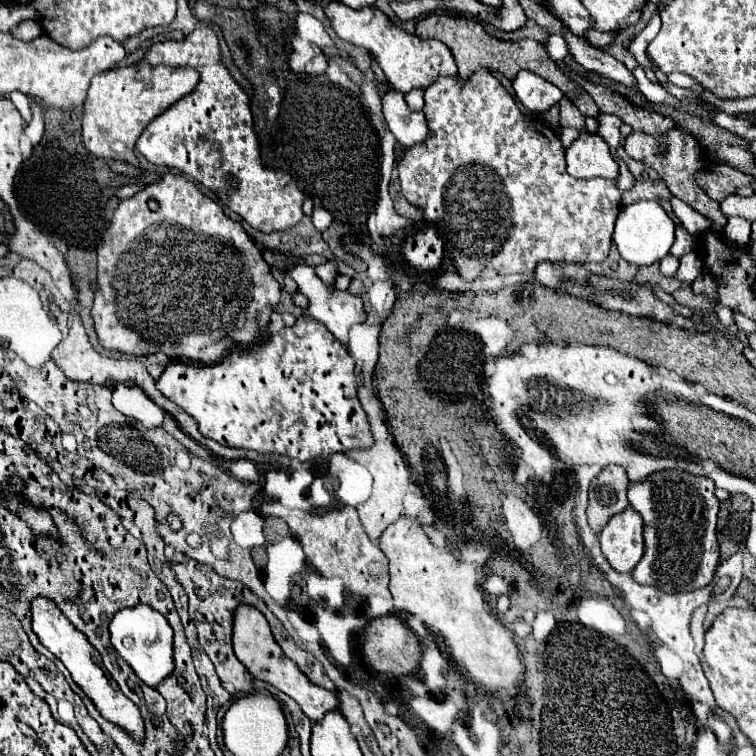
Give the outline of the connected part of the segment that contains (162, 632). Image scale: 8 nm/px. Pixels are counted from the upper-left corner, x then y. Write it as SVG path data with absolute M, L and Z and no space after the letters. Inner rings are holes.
M134 606L120 610L110 622L110 636L116 652L130 664L134 674L150 688L156 688L174 672L172 628L168 620L150 606Z

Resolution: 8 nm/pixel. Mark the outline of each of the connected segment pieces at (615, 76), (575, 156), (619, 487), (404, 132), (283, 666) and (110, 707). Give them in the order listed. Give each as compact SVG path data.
M564 26L564 40L568 44L568 50L572 52L574 60L584 66L588 72L596 72L608 80L620 82L624 86L634 86L636 80L632 76L632 72L628 72L628 68L618 62L614 56L610 56L604 50L598 50L596 46L592 46L586 38L580 38L576 34L572 34L566 26Z
M580 134L566 150L568 172L574 178L610 178L618 176L618 164L610 156L608 144L598 134Z
M622 466L604 468L590 484L590 504L588 504L588 520L590 528L600 534L608 520L624 508L628 508L628 492L630 478Z
M388 88L382 94L382 112L390 132L402 146L410 148L414 144L420 144L422 138L426 138L428 128L424 114L410 110L402 92Z
M240 604L240 608L234 614L234 636L232 636L232 642L234 642L234 654L236 654L236 658L256 678L260 678L260 680L276 686L280 692L288 694L312 722L322 720L326 712L338 710L338 706L340 706L338 696L334 692L330 692L330 690L314 686L304 676L304 672L290 658L286 658L286 654L282 652L282 648L276 644L276 640L274 640L274 636L270 632L270 626L266 624L266 618L256 608L250 608L248 604Z
M34 598L34 602L32 602L32 628L34 628L36 636L40 638L40 642L68 668L72 680L94 702L94 706L102 714L102 718L106 718L114 726L122 728L126 734L130 734L130 738L134 742L142 744L144 742L144 722L138 712L138 706L132 700L128 700L126 696L122 696L122 692L118 692L118 686L114 684L114 680L110 676L106 676L106 668L102 668L102 658L98 656L98 652L94 652L94 646L86 640L86 636L82 636L82 632L78 632L62 616L62 612L58 610L58 606L52 600Z

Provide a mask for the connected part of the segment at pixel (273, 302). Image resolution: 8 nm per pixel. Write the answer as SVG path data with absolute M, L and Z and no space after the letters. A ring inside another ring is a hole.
M170 172L118 204L96 252L98 282L92 304L96 334L104 348L130 356L164 352L168 358L192 358L204 364L218 362L232 348L256 344L280 302L280 286L244 228L226 218L222 208L190 180ZM150 198L160 202L156 212L146 204Z

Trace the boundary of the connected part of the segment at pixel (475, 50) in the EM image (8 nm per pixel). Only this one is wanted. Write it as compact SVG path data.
M430 14L426 18L422 18L416 24L416 36L418 38L434 38L444 42L458 66L458 76L464 78L470 72L478 70L478 68L490 68L496 72L502 72L506 78L514 80L514 76L520 70L530 70L538 76L544 78L544 66L536 68L536 58L548 58L548 52L544 48L544 44L534 42L534 40L498 40L494 36L490 36L480 22L476 22L470 16L446 16L446 14Z

